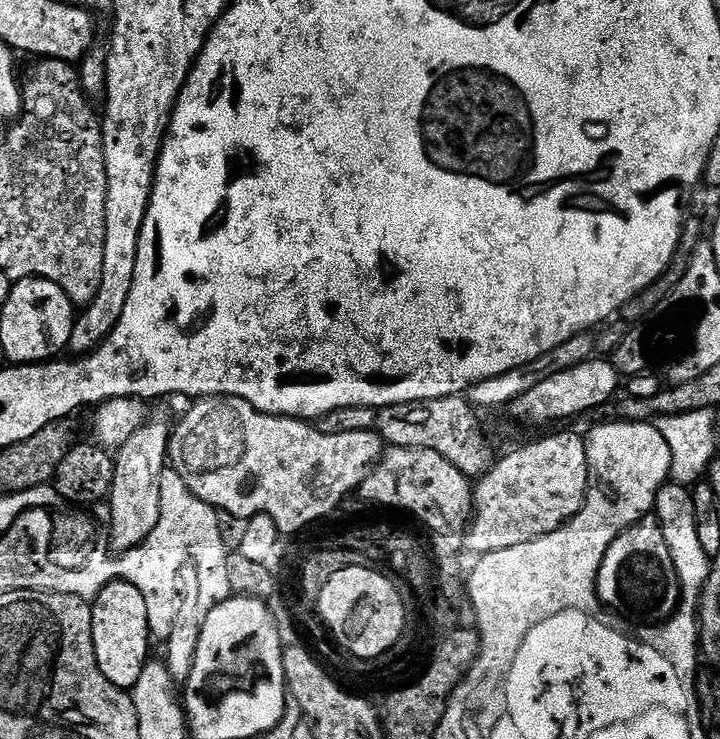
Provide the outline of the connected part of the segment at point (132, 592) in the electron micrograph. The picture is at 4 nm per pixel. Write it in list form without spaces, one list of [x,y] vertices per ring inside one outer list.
[[[112,580],[98,594],[91,606],[94,654],[98,658],[98,666],[102,674],[106,674],[110,682],[114,682],[114,686],[130,690],[138,682],[145,664],[150,659],[146,600],[142,598],[142,591],[130,582]]]

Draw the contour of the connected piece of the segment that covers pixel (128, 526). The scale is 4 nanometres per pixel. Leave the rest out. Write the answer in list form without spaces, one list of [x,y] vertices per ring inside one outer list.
[[[162,417],[149,419],[115,453],[114,482],[112,483],[112,544],[117,553],[138,546],[154,530],[162,514],[162,474],[166,469],[170,424]]]

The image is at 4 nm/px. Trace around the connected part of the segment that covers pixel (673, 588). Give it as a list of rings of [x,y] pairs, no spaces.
[[[649,514],[627,528],[606,550],[606,558],[600,567],[600,573],[596,579],[596,595],[601,605],[613,608],[624,616],[633,616],[644,626],[663,624],[676,613],[680,605],[680,579],[676,573],[674,560],[670,554],[670,547],[663,538],[663,532],[655,515]]]

